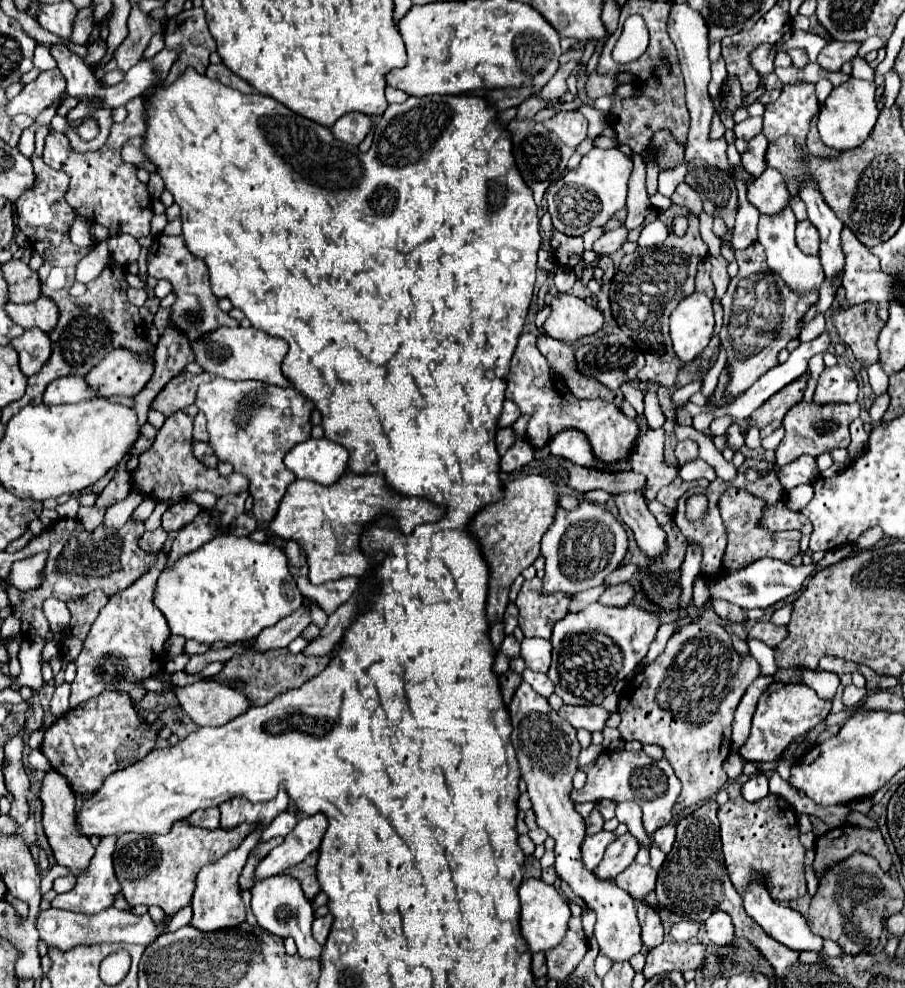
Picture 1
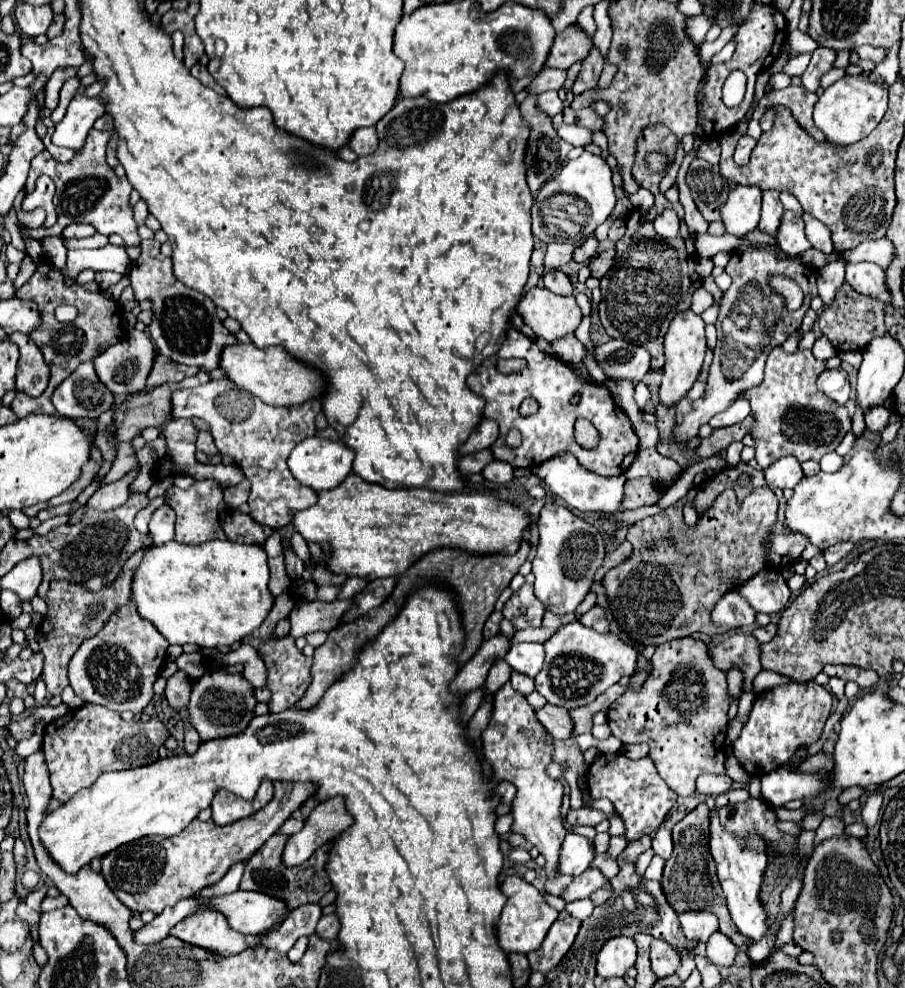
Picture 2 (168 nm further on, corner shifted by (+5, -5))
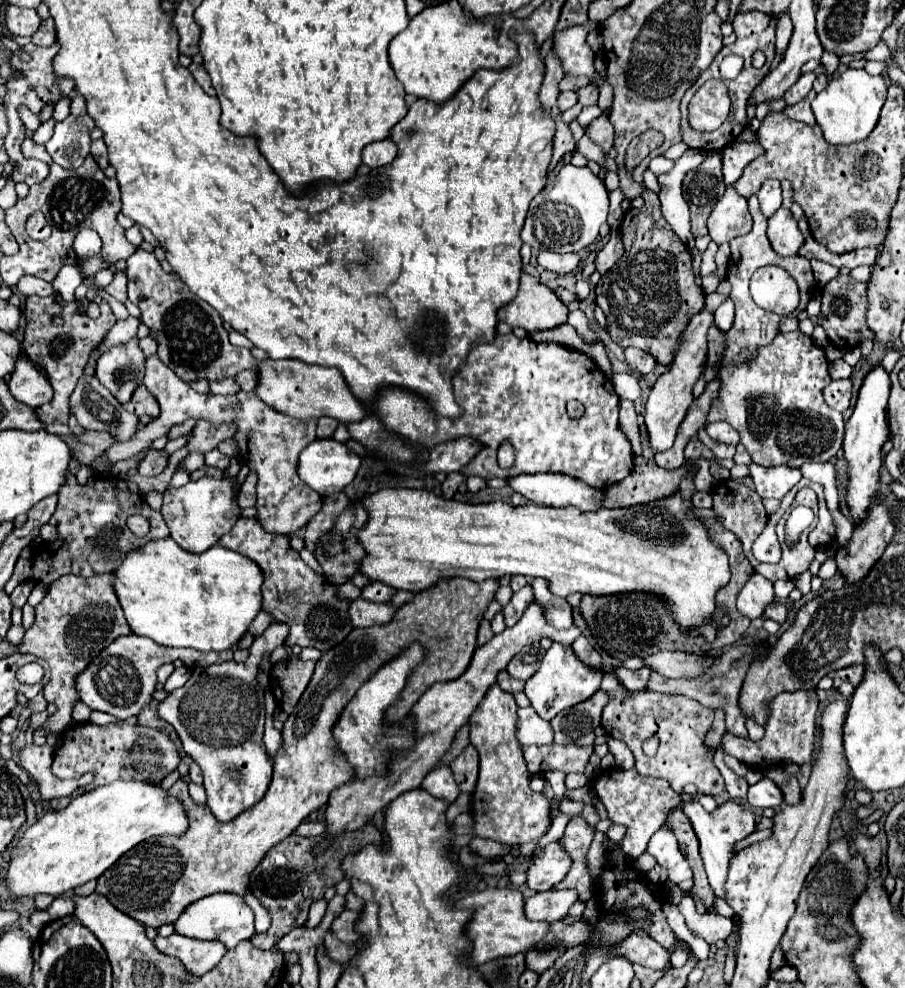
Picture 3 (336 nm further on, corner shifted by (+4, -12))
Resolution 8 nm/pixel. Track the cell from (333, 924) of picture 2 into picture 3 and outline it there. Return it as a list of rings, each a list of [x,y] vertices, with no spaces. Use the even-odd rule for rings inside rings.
[[[343,910],[331,924],[331,934],[337,936],[341,942],[357,942],[359,936],[357,932],[353,930],[353,924],[357,920],[357,912],[351,912],[351,910]]]

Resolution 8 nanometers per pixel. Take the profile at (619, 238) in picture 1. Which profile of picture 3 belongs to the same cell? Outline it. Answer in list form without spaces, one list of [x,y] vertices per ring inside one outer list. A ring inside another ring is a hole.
[[[543,250],[543,252],[539,252],[537,262],[539,262],[539,266],[543,266],[543,268],[547,268],[551,272],[569,274],[579,266],[581,256],[579,254],[555,254],[555,252]]]

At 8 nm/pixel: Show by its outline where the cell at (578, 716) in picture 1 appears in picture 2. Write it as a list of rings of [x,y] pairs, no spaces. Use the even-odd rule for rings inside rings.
[[[544,705],[534,711],[546,733],[550,733],[554,739],[568,739],[572,735],[572,719],[568,715],[568,709],[556,707],[556,705]]]

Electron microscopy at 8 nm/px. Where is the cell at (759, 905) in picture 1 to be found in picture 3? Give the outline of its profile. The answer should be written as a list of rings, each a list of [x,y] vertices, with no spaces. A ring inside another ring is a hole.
[[[727,800],[725,804],[717,806],[713,812],[705,812],[699,802],[681,804],[681,810],[689,816],[689,820],[691,820],[691,824],[693,824],[693,830],[697,832],[699,846],[701,846],[701,858],[703,858],[703,866],[705,866],[705,872],[707,872],[707,876],[709,876],[711,888],[715,890],[717,896],[721,896],[723,900],[727,900],[727,898],[725,898],[725,894],[727,894],[727,892],[725,892],[725,882],[727,882],[729,862],[731,862],[731,858],[737,854],[735,844],[741,842],[743,838],[747,838],[748,835],[755,831],[755,815],[751,814],[749,810],[745,810],[745,808],[743,808],[739,802],[735,802],[735,800]]]

